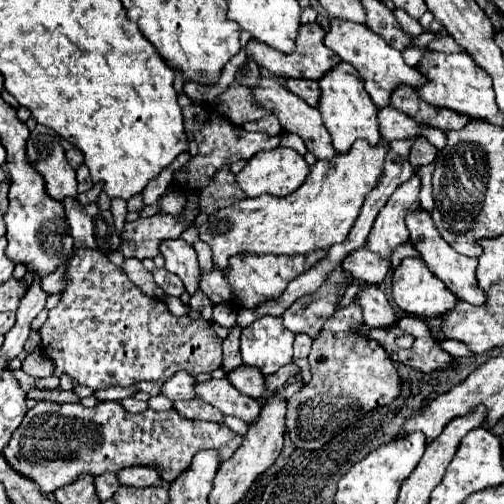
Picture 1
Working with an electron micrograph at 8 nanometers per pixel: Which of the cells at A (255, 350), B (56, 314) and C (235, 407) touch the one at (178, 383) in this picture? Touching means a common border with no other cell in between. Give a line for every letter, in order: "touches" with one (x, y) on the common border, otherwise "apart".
A: apart
B: touches (178, 371)
C: touches (194, 389)

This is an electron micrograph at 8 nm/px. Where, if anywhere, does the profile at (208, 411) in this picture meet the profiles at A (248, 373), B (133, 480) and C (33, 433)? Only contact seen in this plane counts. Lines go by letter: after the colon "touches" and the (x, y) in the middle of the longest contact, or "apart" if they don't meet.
A: apart
B: apart
C: touches (195, 419)

